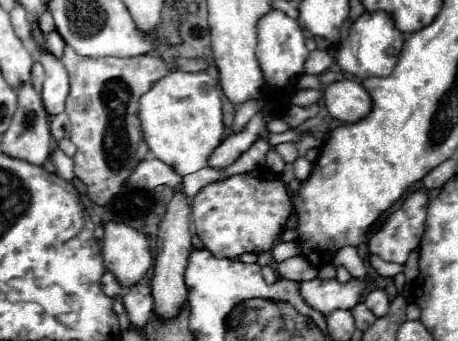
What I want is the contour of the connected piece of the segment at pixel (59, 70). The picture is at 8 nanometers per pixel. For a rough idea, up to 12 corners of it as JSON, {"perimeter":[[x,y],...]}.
{"perimeter":[[50,53],[36,59],[46,71],[42,103],[48,115],[64,111],[68,73]]}

